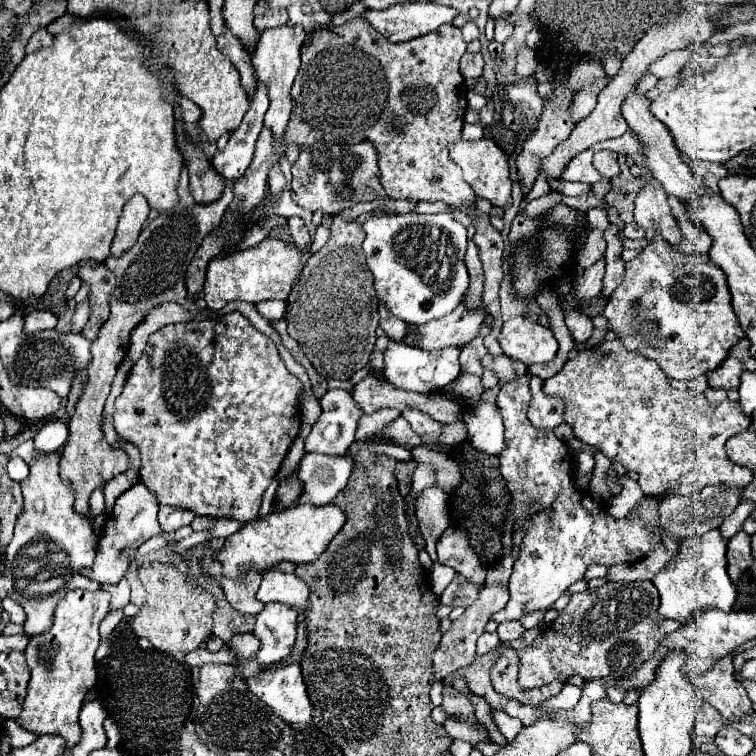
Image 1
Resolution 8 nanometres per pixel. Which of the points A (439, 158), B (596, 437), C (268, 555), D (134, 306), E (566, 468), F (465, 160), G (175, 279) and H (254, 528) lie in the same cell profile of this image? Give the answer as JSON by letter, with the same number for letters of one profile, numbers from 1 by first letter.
{"A":1,"B":2,"C":3,"D":4,"E":5,"F":6,"G":4,"H":3}

